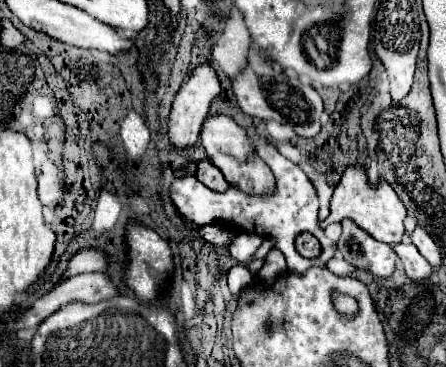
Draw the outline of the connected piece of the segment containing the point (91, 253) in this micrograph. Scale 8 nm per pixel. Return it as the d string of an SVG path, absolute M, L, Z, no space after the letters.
M83 248L79 252L75 252L69 262L67 262L67 270L63 272L61 280L67 280L71 276L77 276L81 272L95 272L95 270L107 270L109 266L109 254L105 254L103 250L97 248Z

